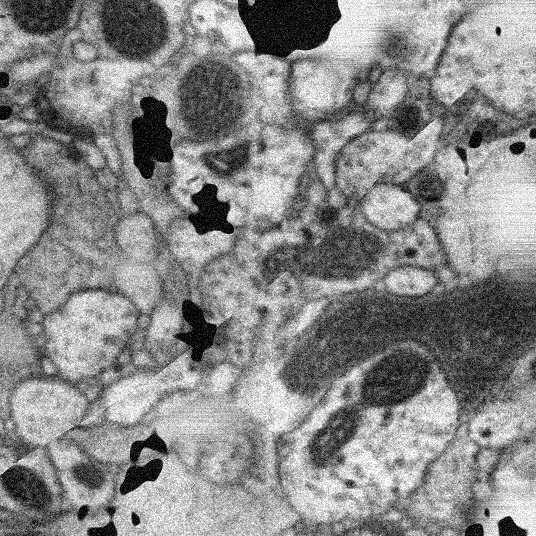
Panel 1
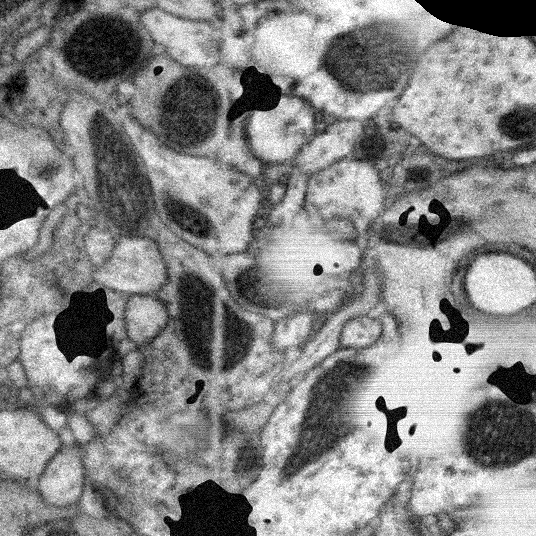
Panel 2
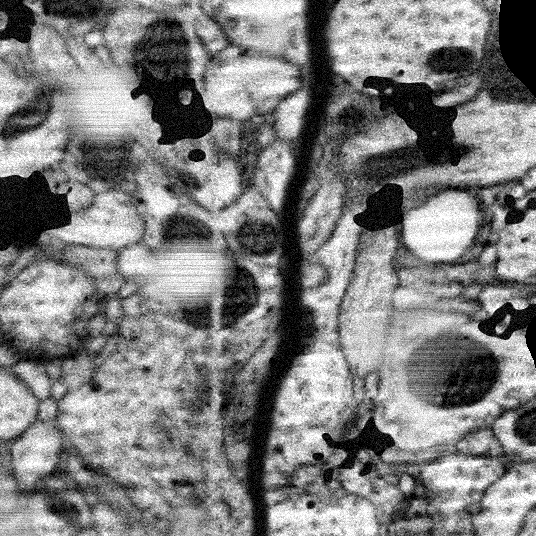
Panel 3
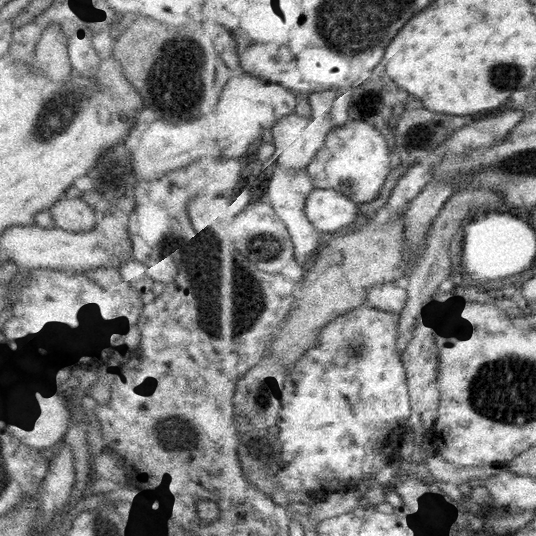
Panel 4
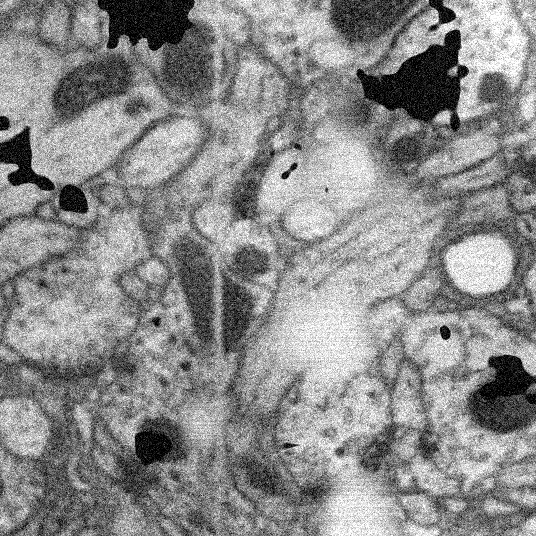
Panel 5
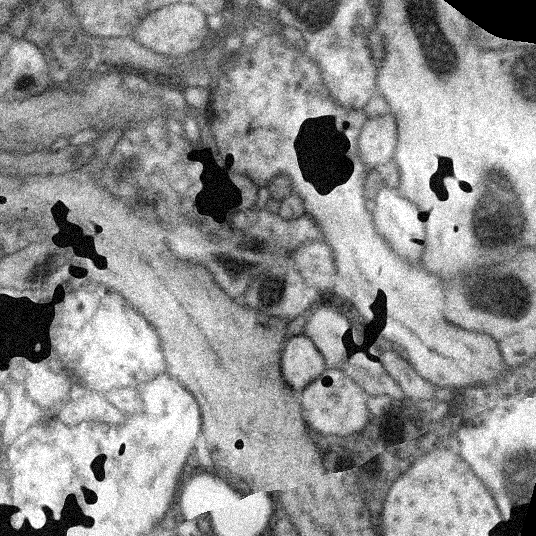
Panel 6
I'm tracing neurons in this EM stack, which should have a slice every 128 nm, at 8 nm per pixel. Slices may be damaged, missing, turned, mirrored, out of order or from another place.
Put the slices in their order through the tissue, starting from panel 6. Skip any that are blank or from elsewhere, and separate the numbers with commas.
6, 5, 4, 3, 2, 1

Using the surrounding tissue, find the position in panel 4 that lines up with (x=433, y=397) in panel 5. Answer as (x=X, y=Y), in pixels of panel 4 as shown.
(x=442, y=389)

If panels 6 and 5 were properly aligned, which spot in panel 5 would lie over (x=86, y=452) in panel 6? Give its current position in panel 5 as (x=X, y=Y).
(x=448, y=409)

